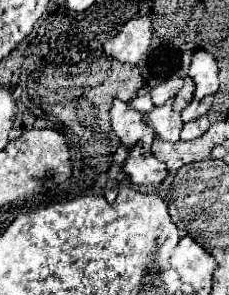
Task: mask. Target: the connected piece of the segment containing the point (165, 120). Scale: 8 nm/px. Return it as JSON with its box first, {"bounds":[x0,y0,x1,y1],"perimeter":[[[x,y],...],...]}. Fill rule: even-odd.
{"bounds":[145,100,183,142],"perimeter":[[[169,100],[165,106],[153,108],[145,116],[145,120],[147,120],[147,124],[151,124],[155,128],[157,136],[161,140],[167,140],[167,142],[177,142],[179,140],[183,120],[181,120],[181,114],[173,110],[173,100]]]}

